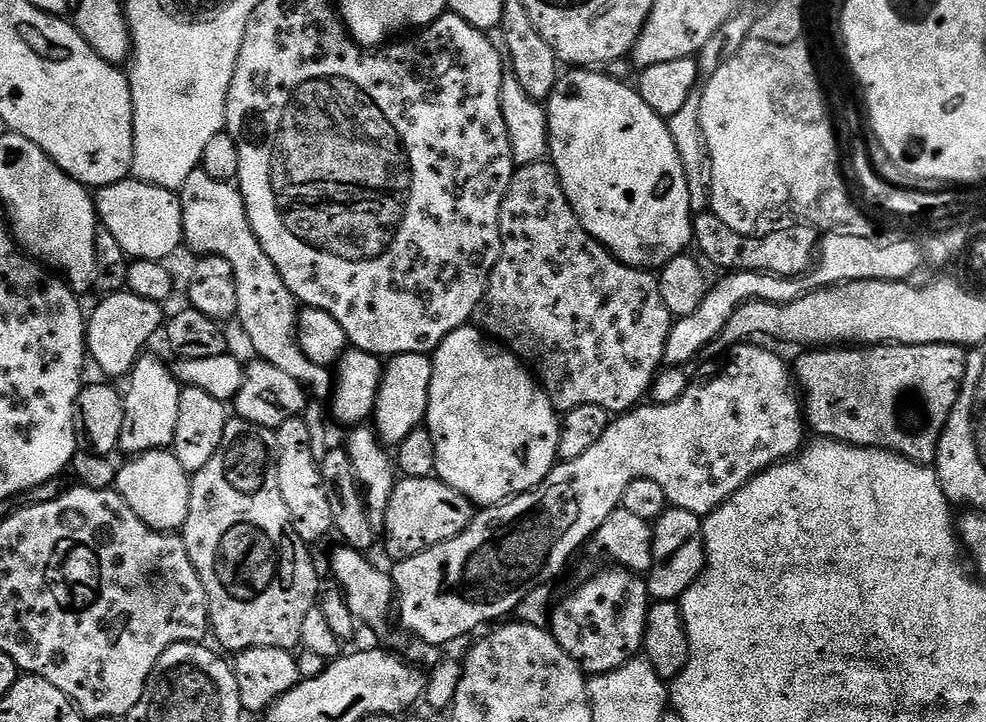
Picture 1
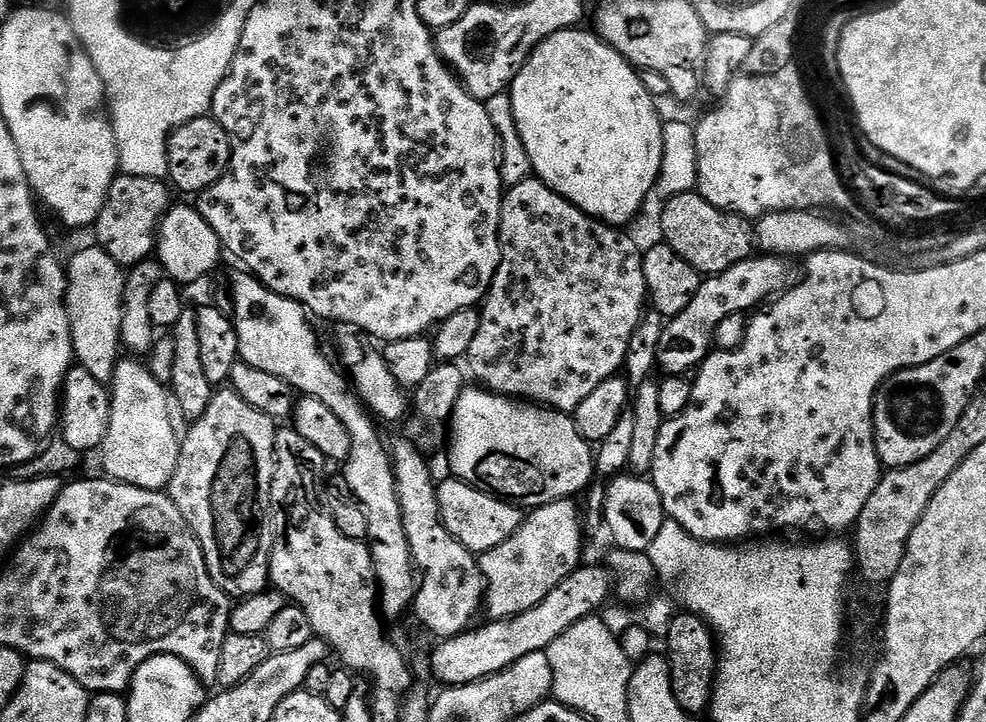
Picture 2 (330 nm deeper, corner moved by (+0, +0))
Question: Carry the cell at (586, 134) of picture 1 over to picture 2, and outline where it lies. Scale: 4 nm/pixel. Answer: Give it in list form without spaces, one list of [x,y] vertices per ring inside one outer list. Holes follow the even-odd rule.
[[[579,27],[567,28],[550,38],[546,38],[532,51],[532,56],[522,66],[522,70],[514,78],[510,89],[512,105],[514,106],[514,122],[518,126],[518,134],[522,138],[522,146],[526,146],[526,154],[532,163],[532,171],[535,179],[541,180],[550,190],[554,190],[562,198],[566,198],[578,210],[582,210],[588,216],[596,220],[602,220],[613,226],[628,226],[632,219],[640,212],[640,207],[648,200],[648,195],[653,195],[658,174],[662,170],[662,130],[664,124],[656,113],[657,101],[642,86],[640,72],[629,64],[618,50],[614,50],[605,40],[600,39],[595,31],[580,32]]]

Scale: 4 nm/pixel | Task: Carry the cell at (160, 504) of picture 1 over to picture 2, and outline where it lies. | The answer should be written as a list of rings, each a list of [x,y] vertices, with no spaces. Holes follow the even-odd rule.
[[[136,358],[127,359],[117,363],[112,375],[110,426],[98,457],[104,463],[103,475],[115,480],[117,484],[159,492],[172,483],[182,440],[179,435],[176,437],[169,389],[160,384],[154,374],[150,374],[147,363]]]

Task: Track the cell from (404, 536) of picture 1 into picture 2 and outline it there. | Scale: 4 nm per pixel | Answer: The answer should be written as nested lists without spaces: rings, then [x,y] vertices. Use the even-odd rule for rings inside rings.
[[[441,479],[436,486],[438,510],[442,514],[442,522],[446,530],[450,530],[450,534],[458,538],[458,542],[462,542],[466,550],[474,554],[489,552],[502,546],[502,542],[509,540],[520,529],[525,513],[515,504],[500,500],[497,496],[491,496],[483,488],[475,488],[465,480],[447,479]]]

